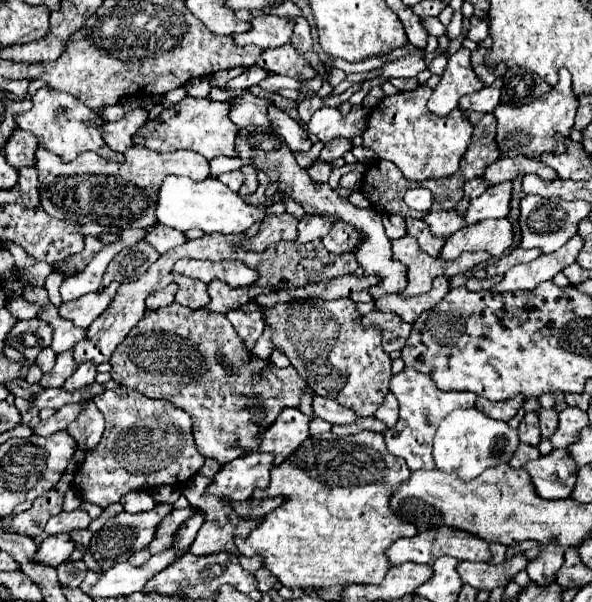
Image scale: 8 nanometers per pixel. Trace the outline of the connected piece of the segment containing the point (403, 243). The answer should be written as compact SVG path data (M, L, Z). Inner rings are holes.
M403 236L399 240L393 240L393 254L395 254L395 260L401 260L405 266L409 266L407 268L409 284L403 290L403 296L425 294L429 292L433 278L437 278L439 274L455 276L461 272L469 272L477 264L487 262L491 258L489 252L463 252L455 260L433 258L419 248L417 238L413 236Z

